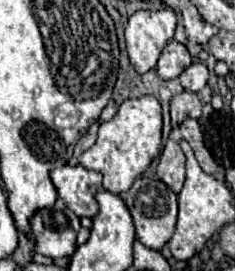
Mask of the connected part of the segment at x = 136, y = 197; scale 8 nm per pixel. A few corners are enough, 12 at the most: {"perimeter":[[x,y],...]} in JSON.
{"perimeter":[[156,178],[124,194],[136,238],[160,250],[176,226],[176,194]]}

